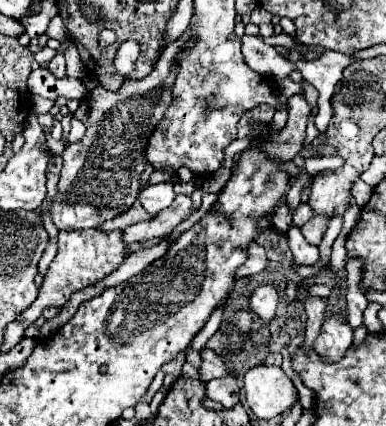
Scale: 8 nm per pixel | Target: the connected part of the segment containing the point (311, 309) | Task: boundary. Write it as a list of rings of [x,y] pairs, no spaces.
[[[308,297],[304,301],[306,305],[306,315],[308,315],[308,323],[306,323],[306,337],[304,337],[304,351],[308,353],[314,347],[314,341],[320,333],[322,321],[324,321],[324,309],[326,309],[326,299],[320,297]]]

